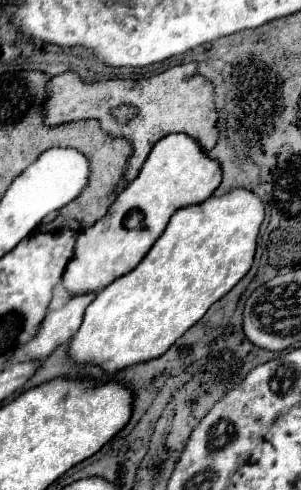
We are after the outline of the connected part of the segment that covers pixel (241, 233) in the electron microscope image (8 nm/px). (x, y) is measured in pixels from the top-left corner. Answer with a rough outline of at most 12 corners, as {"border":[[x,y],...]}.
{"border":[[234,188],[100,290],[70,358],[162,356],[252,268],[264,204]]}

